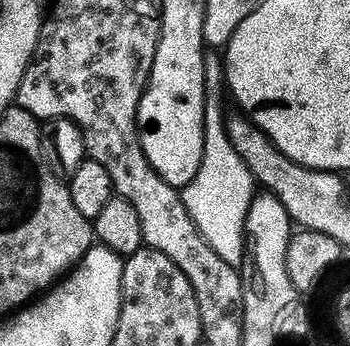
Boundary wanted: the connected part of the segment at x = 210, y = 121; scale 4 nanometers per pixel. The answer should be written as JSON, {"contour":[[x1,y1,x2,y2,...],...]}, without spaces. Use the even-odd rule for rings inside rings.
{"contour":[[211,99,204,106,204,154,200,158,200,170,196,170,196,178,192,178,192,182,188,182,186,187,181,189,182,201,192,222,208,242,208,246,212,246,212,250,216,250,216,254,220,254,220,258,224,258,224,262,235,266,241,265,241,260,242,263,244,260,246,215,255,191,256,181,250,175,248,166,241,160,240,155,232,150,232,142,228,142,222,104,218,100]]}

